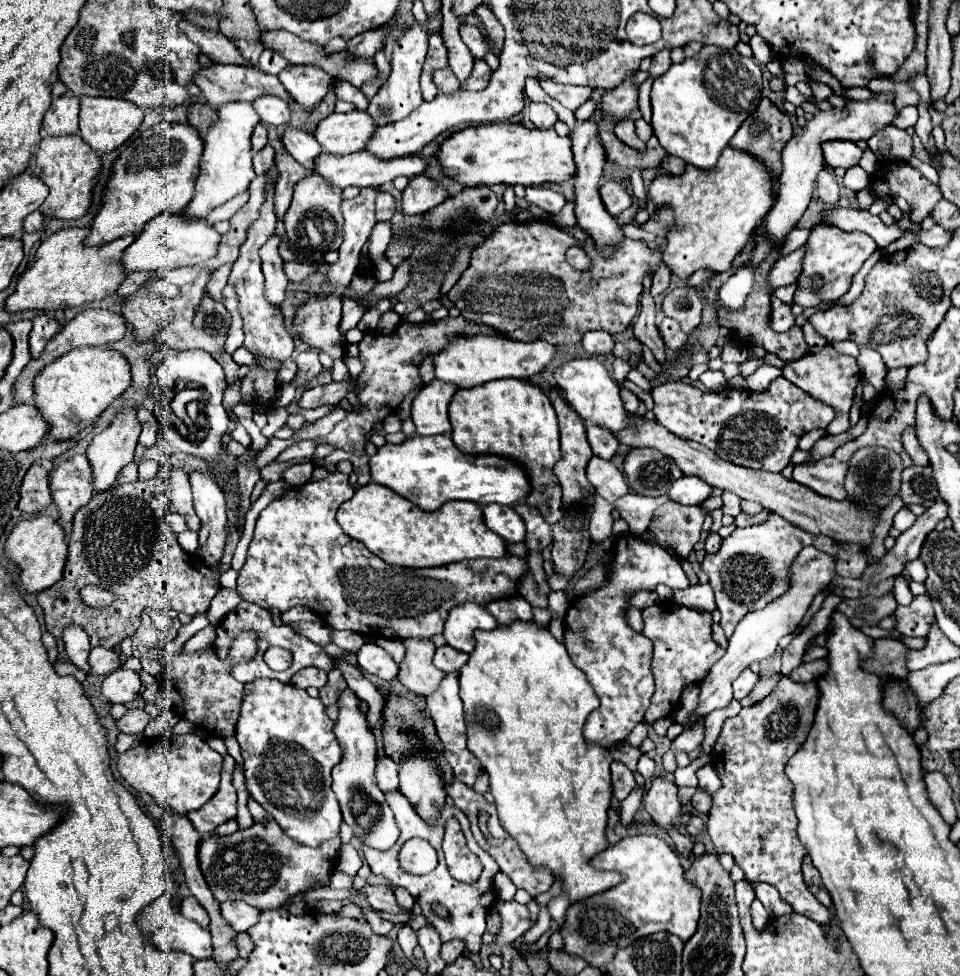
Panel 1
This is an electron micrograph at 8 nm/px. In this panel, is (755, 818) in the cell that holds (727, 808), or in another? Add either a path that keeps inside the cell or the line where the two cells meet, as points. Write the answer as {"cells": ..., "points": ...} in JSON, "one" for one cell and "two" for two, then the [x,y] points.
{"cells":"one","points":[[740,816]]}

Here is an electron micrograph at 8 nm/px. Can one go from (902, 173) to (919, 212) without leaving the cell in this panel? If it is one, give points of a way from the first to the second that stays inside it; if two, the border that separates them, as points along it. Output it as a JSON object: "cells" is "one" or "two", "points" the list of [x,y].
{"cells":"one","points":[[918,191]]}

